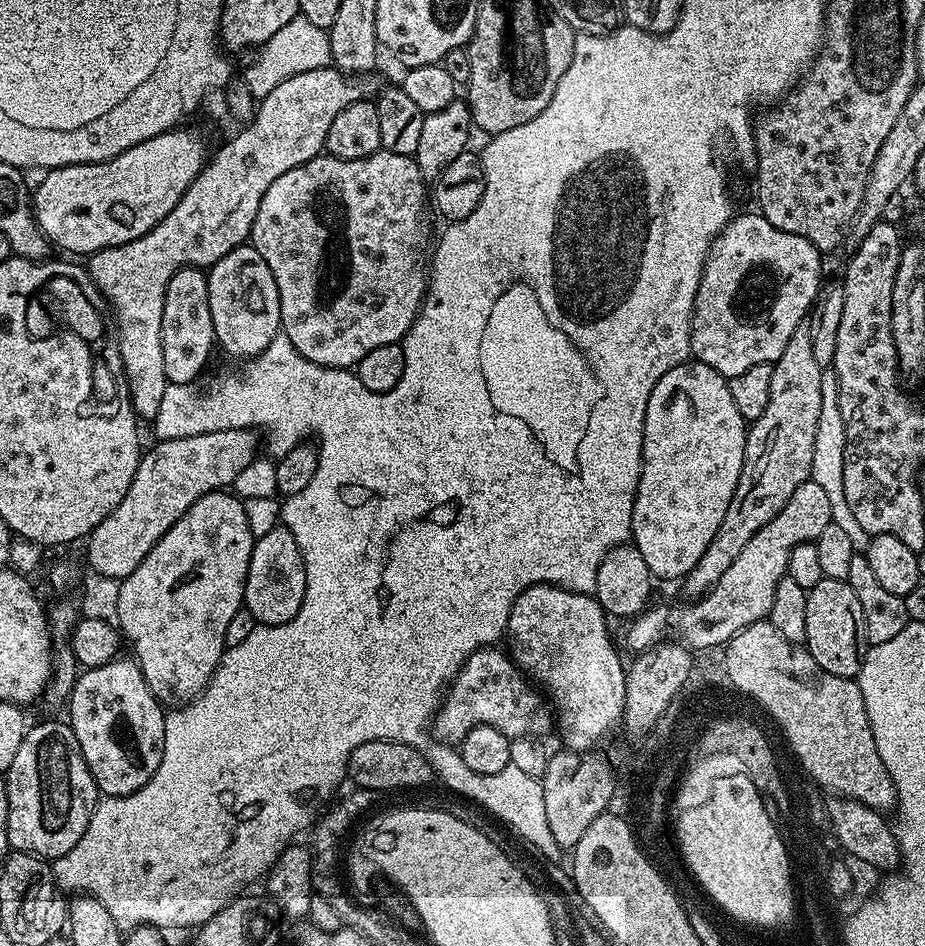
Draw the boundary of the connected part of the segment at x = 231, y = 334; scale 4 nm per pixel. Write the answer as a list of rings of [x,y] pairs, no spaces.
[[[251,243],[226,254],[217,264],[207,269],[210,290],[210,318],[214,318],[216,344],[228,356],[239,362],[247,362],[262,354],[274,338],[281,335],[280,299],[274,274],[266,266],[266,258],[258,254]]]

